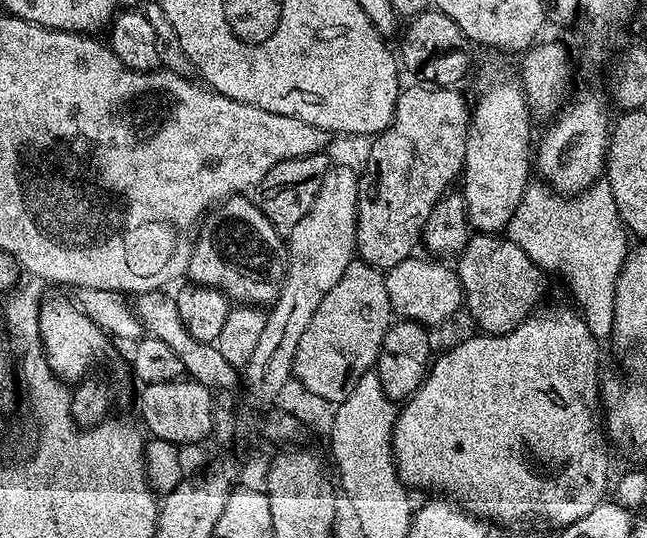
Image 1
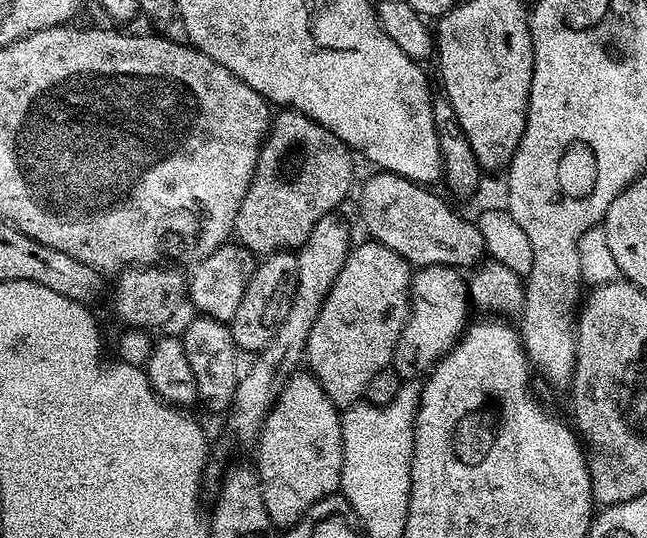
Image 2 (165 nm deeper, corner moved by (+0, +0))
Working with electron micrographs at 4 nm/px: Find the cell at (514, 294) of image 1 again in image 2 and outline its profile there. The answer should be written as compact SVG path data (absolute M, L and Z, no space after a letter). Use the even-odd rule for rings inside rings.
M376 170L373 173L373 176L360 188L360 220L375 243L394 250L408 261L409 265L417 269L451 265L457 270L465 270L464 268L471 269L479 265L485 259L482 235L479 234L479 230L471 219L463 220L442 197L435 196L432 190L423 184L416 184L393 172Z

